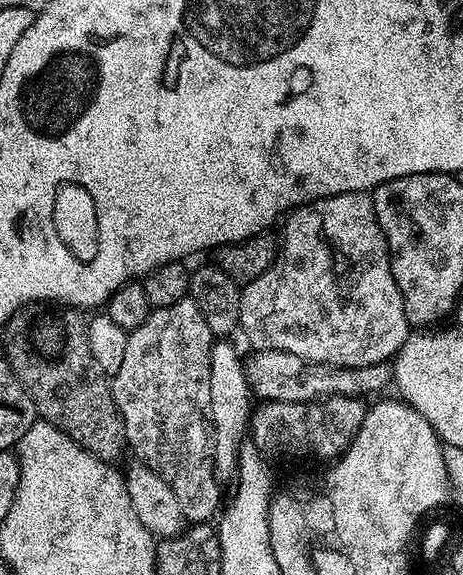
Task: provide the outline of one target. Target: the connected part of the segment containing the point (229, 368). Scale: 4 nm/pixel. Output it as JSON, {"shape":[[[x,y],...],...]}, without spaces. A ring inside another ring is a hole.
{"shape":[[[216,340],[210,352],[210,408],[209,423],[212,435],[212,463],[217,481],[231,481],[236,475],[238,452],[247,439],[254,409],[248,377],[245,376],[244,360],[236,351],[232,340]]]}

